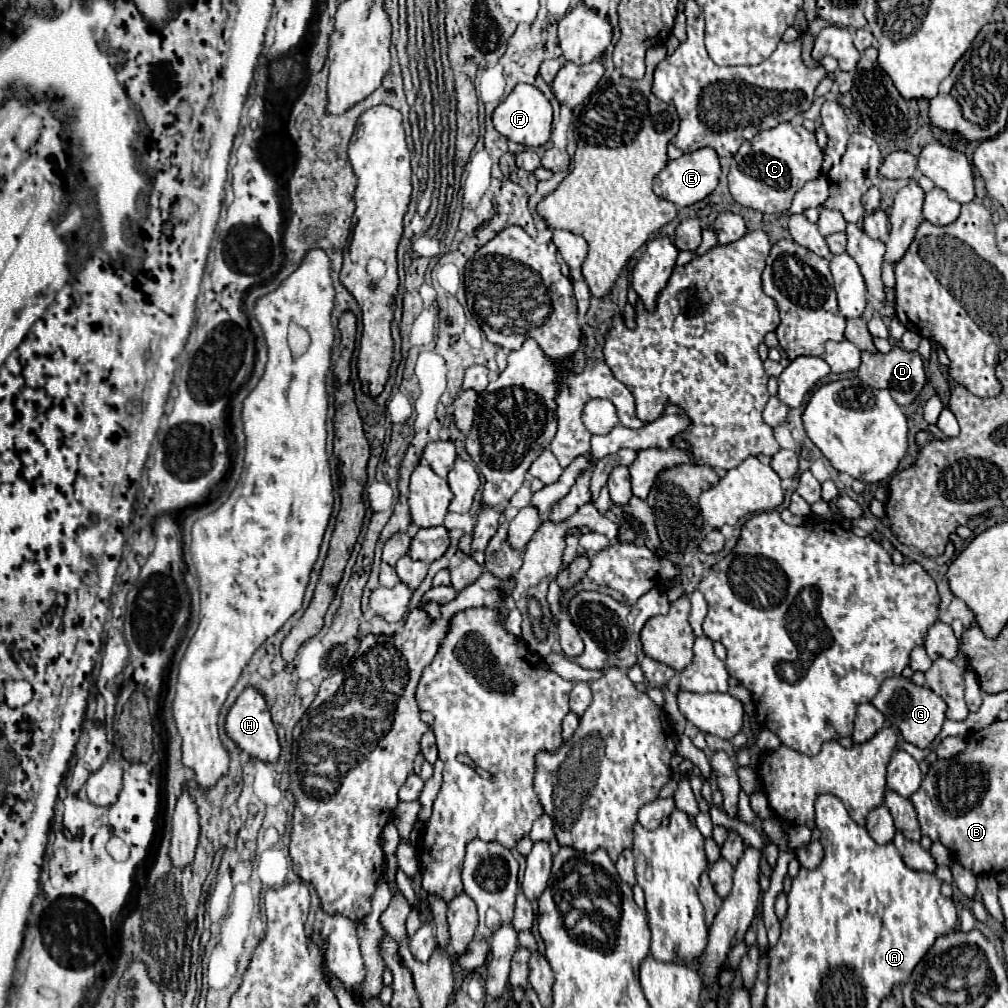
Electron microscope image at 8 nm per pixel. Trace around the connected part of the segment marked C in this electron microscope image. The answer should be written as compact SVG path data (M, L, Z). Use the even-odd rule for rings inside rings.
M789 121L775 129L761 131L753 141L739 147L729 171L729 191L737 203L761 213L783 213L791 207L793 195L821 173L823 151L815 141L815 133L803 125Z

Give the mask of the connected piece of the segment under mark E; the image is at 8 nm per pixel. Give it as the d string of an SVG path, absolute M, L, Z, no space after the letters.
M711 147L697 149L693 153L685 153L675 161L669 161L667 167L655 177L655 189L657 195L675 203L675 207L689 207L701 199L705 199L719 183L721 167L719 167L719 157Z

